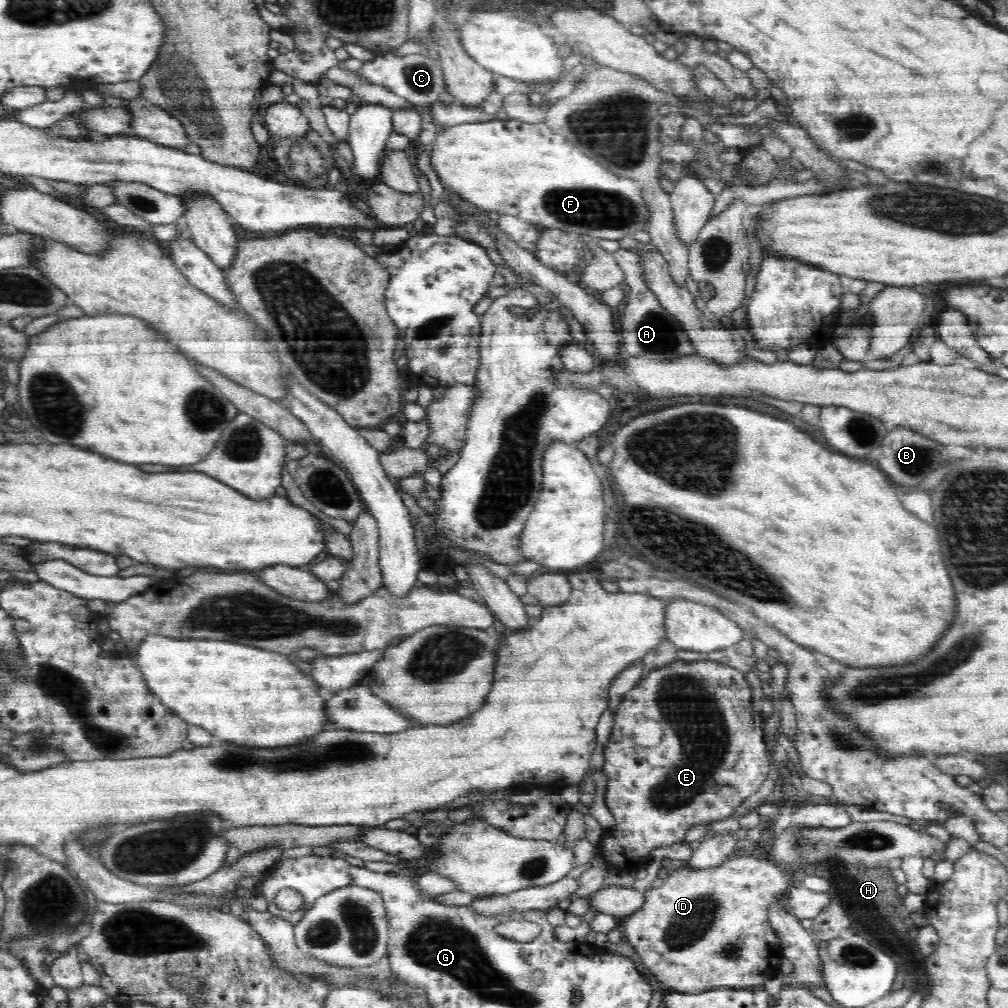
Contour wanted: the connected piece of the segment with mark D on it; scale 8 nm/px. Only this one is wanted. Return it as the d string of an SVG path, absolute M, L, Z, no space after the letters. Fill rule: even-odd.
M751 852L747 856L742 856L742 858L733 855L732 858L723 861L720 865L715 865L714 868L690 869L686 865L678 869L671 868L669 876L662 886L648 889L645 893L646 902L644 902L644 906L624 918L621 927L622 935L634 947L636 954L640 954L640 958L642 958L641 962L644 962L650 968L650 972L656 976L657 980L664 982L671 990L674 988L674 991L678 990L678 992L686 994L696 994L720 987L743 989L762 986L766 980L782 975L783 951L781 941L778 939L779 934L777 930L774 930L771 918L769 917L770 910L773 908L770 902L772 900L780 900L780 896L784 892L788 892L788 890L794 890L794 886L796 886L796 882L792 882L790 876L786 876L782 870L778 870L772 862L766 862L766 859L757 858Z

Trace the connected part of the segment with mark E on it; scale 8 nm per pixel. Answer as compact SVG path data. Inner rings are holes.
M679 658L644 674L637 686L624 695L618 710L614 712L613 729L604 747L602 768L607 778L604 800L615 818L615 824L605 831L597 849L609 872L636 873L644 867L648 854L654 848L684 841L686 830L691 826L725 820L746 798L762 788L762 782L770 772L764 731L760 724L754 722L756 716L752 718L750 710L744 710L742 706L740 712L744 714L744 720L740 720L740 716L728 708L726 702L730 700L720 704L712 686L700 676L694 664L686 664ZM646 718L653 718L662 727L663 735L656 746L642 747L634 743L634 726ZM720 786L731 786L736 792L731 796L720 796L716 792Z

